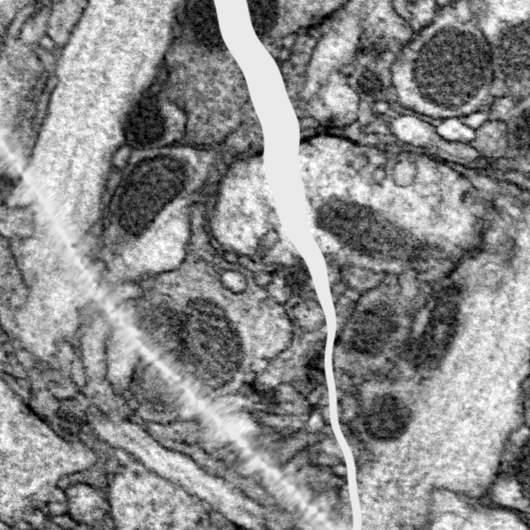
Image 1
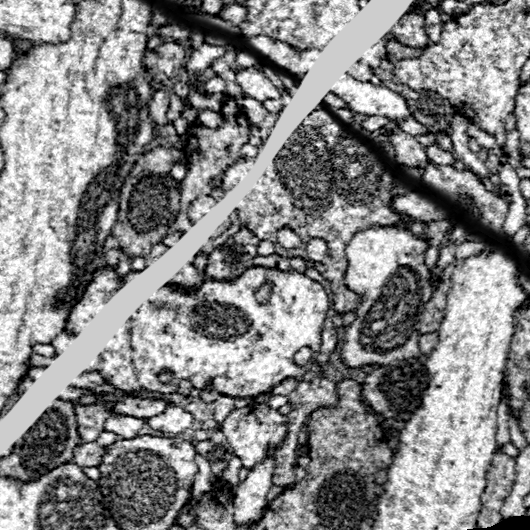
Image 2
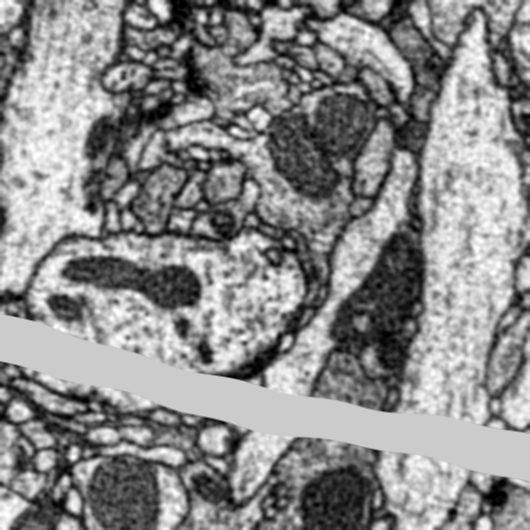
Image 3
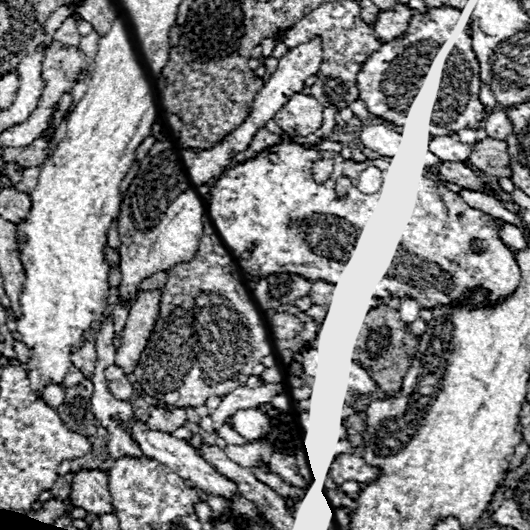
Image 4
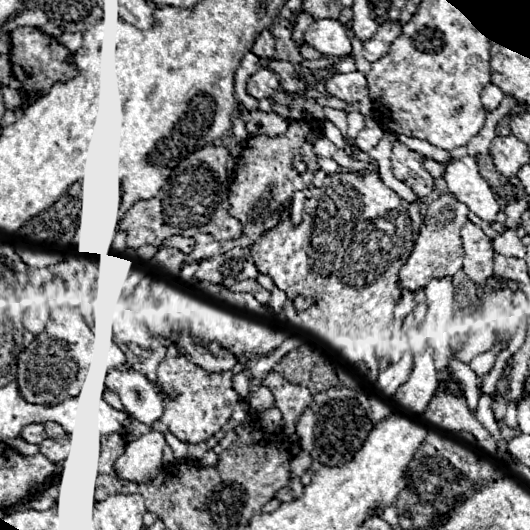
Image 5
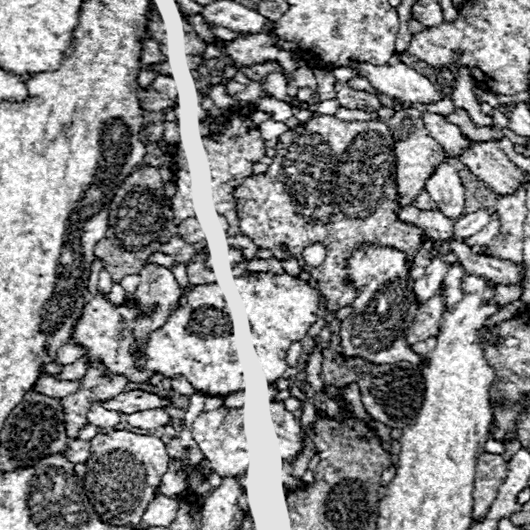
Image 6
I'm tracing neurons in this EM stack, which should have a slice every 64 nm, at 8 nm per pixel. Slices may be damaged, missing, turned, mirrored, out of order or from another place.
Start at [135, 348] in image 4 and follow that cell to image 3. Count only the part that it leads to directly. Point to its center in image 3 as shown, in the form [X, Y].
[372, 167]

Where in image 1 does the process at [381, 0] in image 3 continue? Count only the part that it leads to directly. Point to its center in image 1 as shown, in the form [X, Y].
[85, 502]

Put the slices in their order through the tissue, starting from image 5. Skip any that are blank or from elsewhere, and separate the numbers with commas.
5, 6, 2, 1, 4, 3

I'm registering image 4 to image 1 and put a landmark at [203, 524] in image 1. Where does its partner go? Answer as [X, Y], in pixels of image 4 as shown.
[196, 508]

